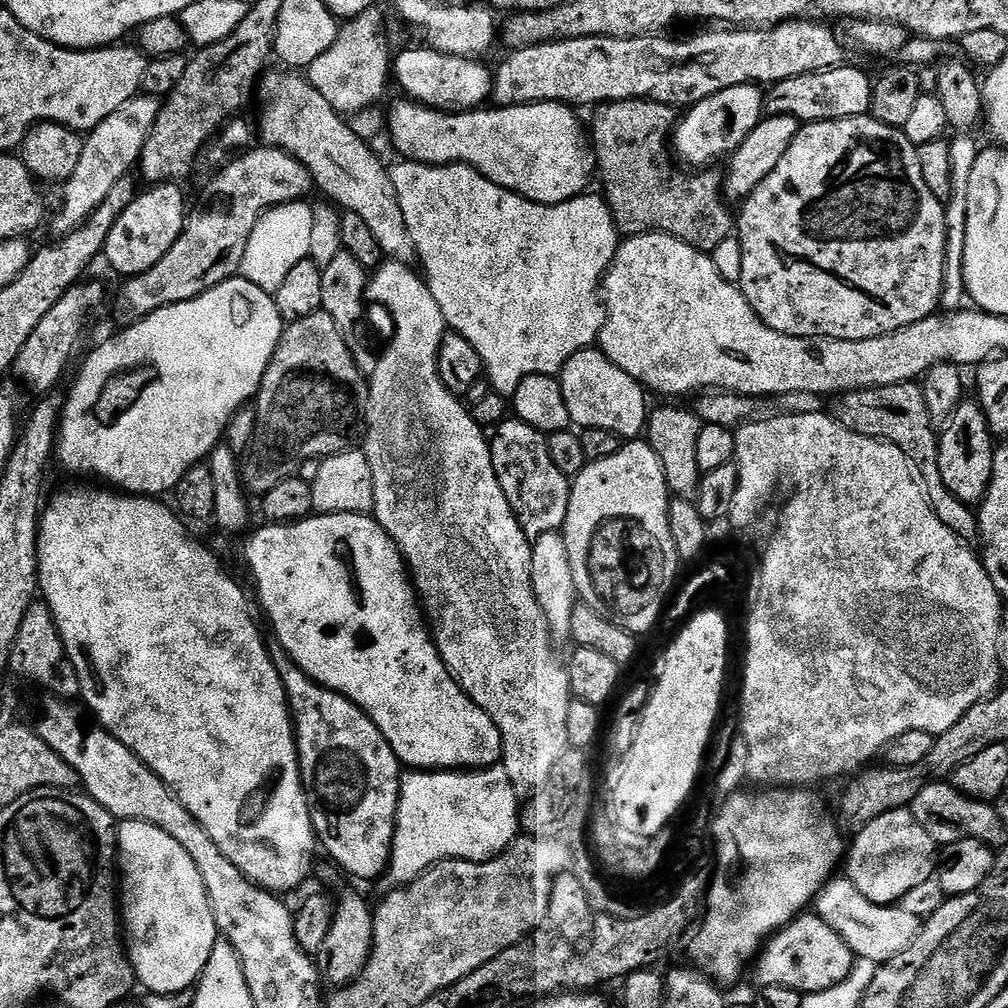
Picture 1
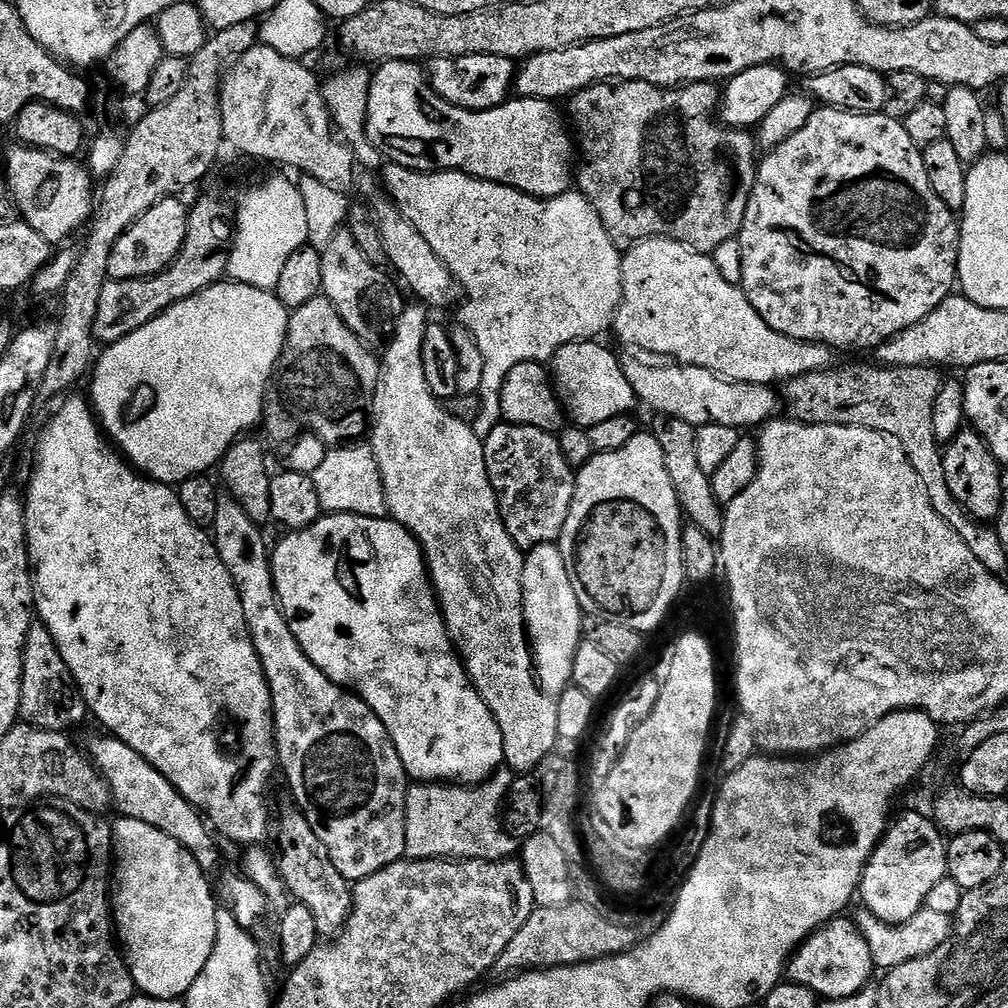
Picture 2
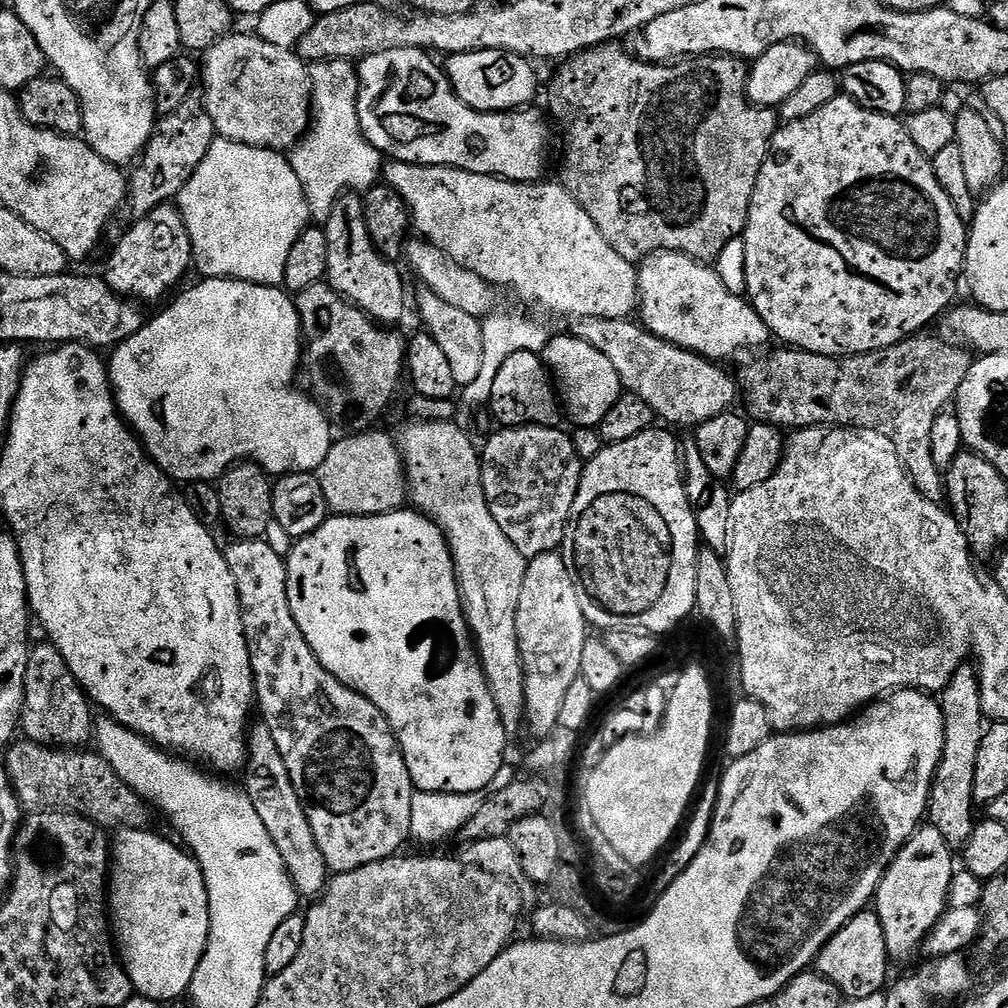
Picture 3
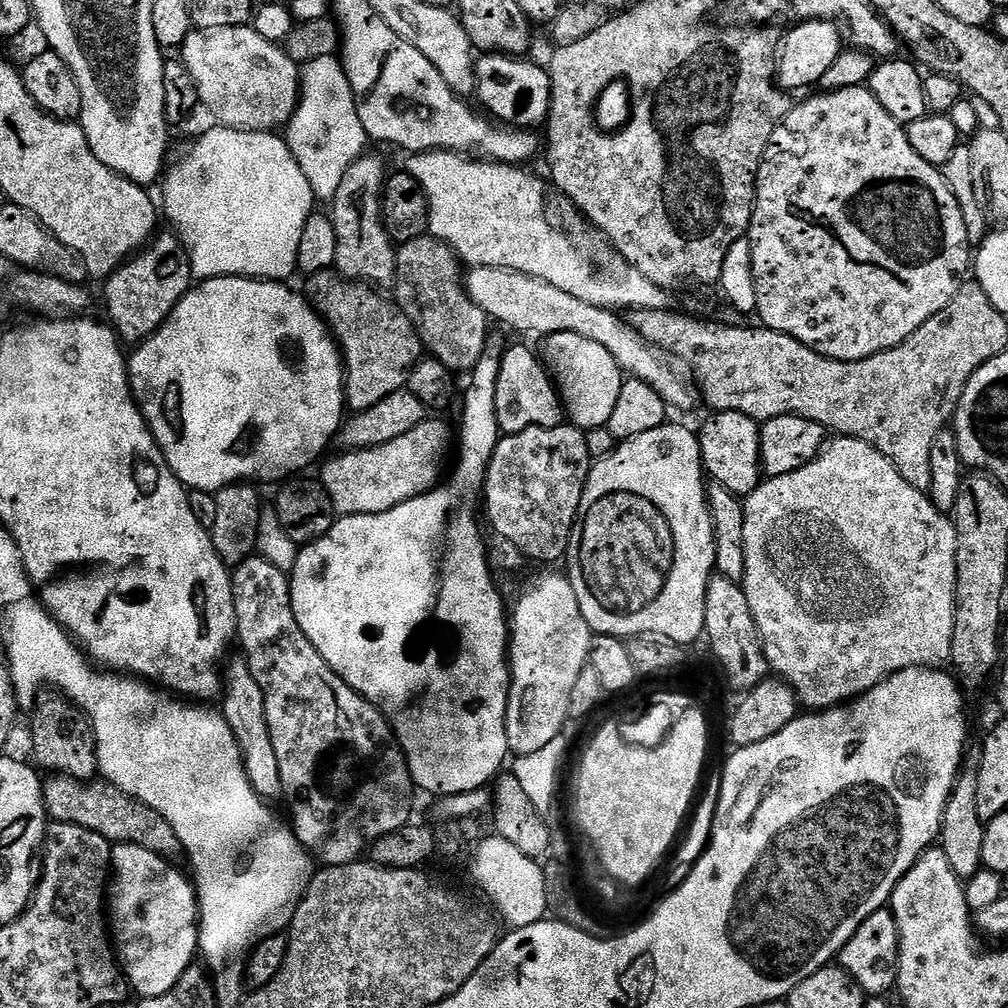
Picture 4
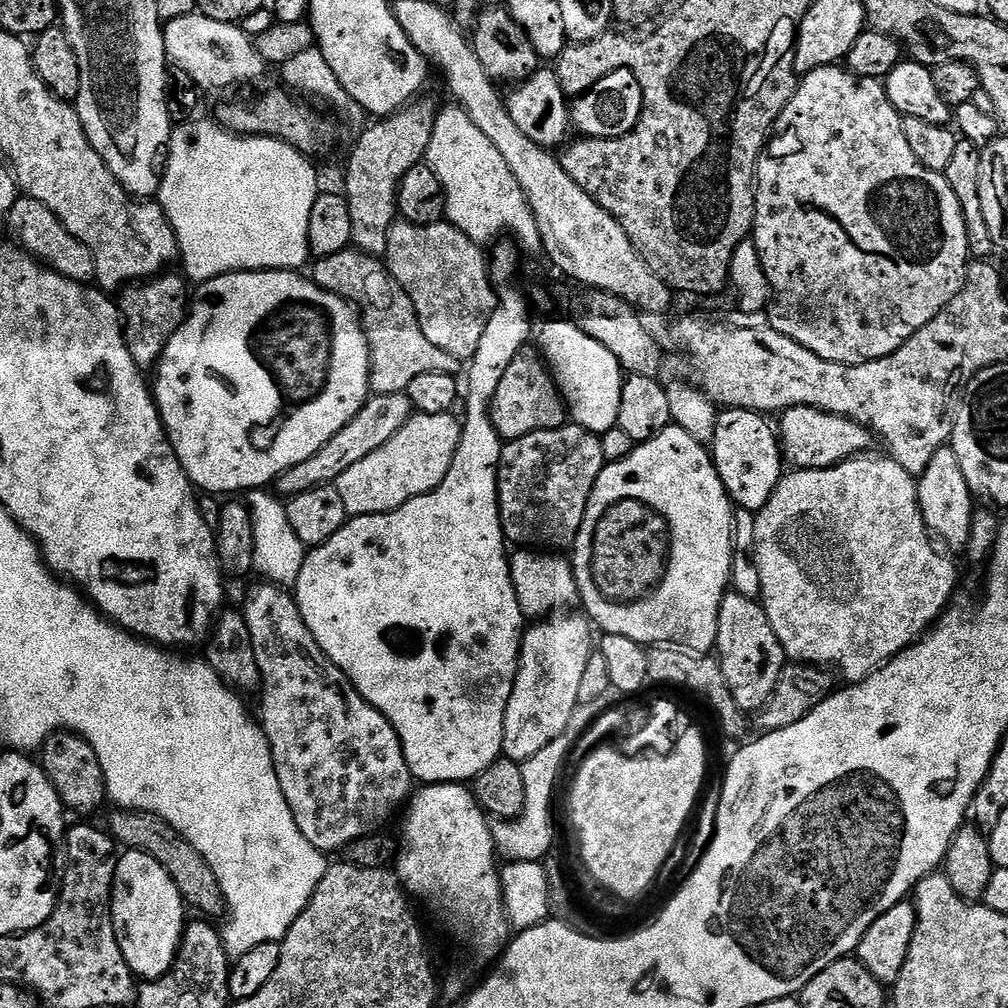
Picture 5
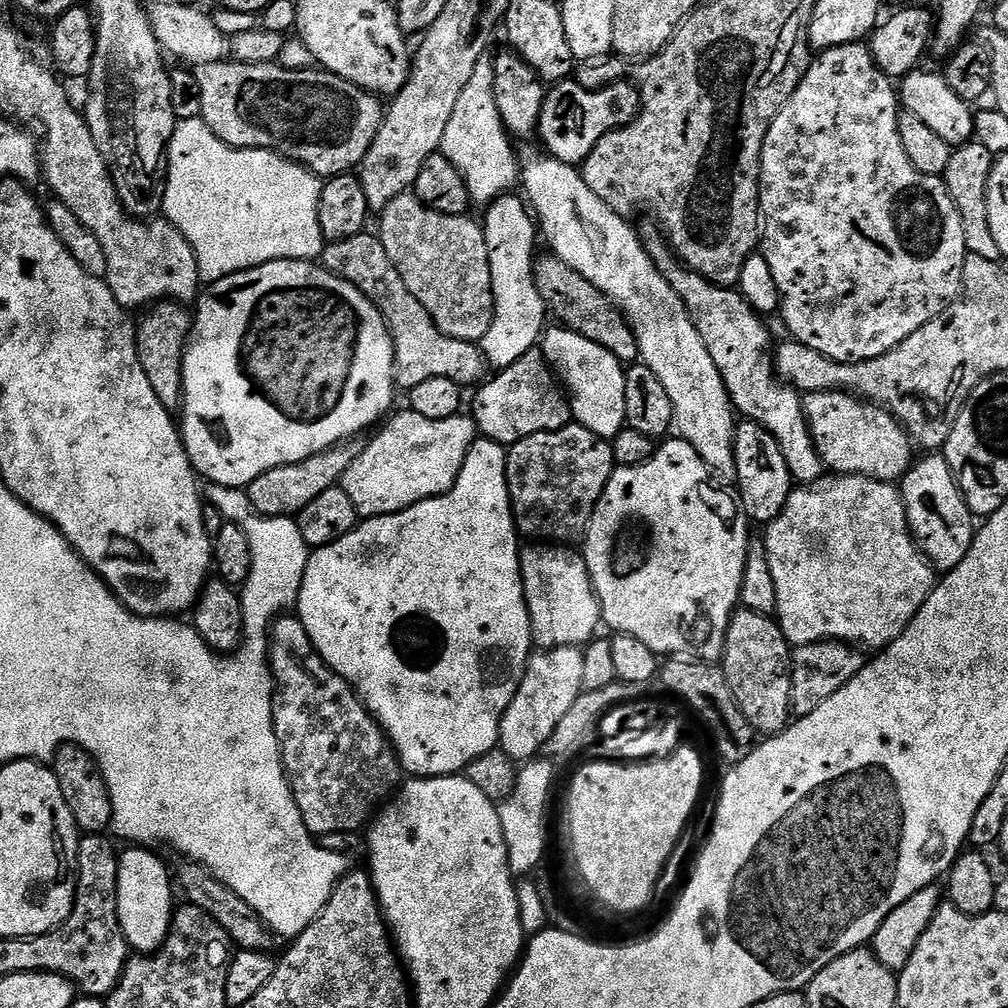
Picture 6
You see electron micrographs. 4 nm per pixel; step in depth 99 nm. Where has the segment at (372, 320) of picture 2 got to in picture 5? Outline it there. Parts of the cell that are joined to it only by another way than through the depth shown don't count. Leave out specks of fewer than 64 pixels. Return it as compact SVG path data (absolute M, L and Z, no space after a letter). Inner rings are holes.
M426 100L420 101L415 101L395 114L375 121L376 124L370 127L367 125L360 132L363 133L355 144L346 166L344 197L350 212L351 243L361 251L376 257L385 255L387 250L389 230L398 216L397 196L400 183L410 168L425 159L428 144L432 138L438 108L437 105L434 106Z

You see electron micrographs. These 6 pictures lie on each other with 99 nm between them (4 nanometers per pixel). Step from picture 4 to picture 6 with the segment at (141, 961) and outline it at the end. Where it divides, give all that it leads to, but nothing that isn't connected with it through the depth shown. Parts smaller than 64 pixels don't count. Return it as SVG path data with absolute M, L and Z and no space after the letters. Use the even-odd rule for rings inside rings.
M128 846L128 848L119 853L118 856L118 878L116 881L118 882L118 890L116 891L116 901L118 902L118 922L120 923L120 929L122 930L122 934L124 935L124 939L127 940L129 949L133 953L136 954L151 954L157 952L161 946L164 944L164 939L168 936L168 927L172 925L172 914L174 911L174 903L172 904L172 888L174 892L174 880L170 875L170 868L168 872L168 868L163 864L162 861L159 860L158 857L155 856L155 851L149 850L144 846Z

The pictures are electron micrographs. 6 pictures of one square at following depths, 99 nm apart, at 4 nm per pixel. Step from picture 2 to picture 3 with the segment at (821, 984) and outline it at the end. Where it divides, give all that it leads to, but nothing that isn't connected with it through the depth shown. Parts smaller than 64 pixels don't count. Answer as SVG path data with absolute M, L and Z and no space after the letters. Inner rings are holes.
M865 910L850 918L826 946L816 955L815 971L838 986L841 997L851 1002L881 995L889 983L888 964L890 957L886 946L886 934L875 910Z

